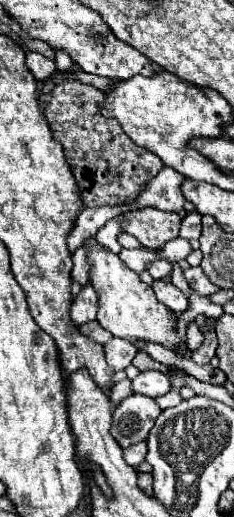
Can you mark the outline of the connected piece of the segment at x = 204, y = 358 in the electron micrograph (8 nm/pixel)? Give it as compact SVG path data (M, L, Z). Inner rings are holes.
M211 319L211 331L205 333L205 341L201 345L201 349L193 351L191 353L191 359L197 363L197 365L207 365L213 357L215 357L215 349L217 349L217 337L213 333L213 319Z

